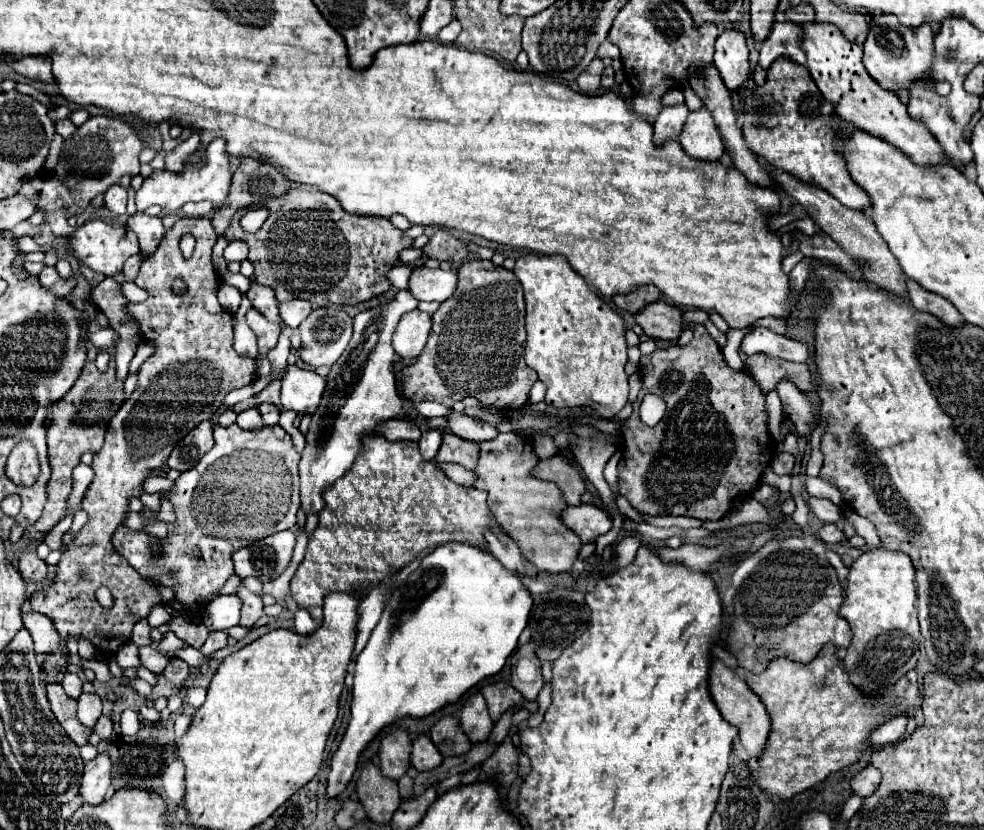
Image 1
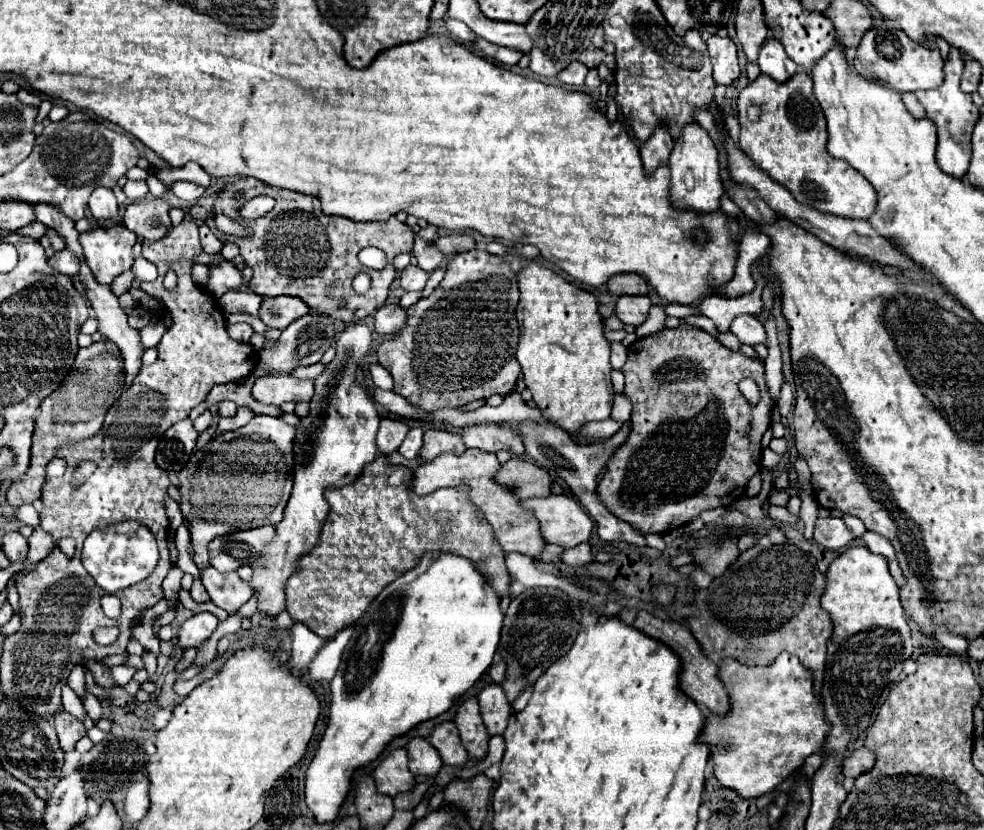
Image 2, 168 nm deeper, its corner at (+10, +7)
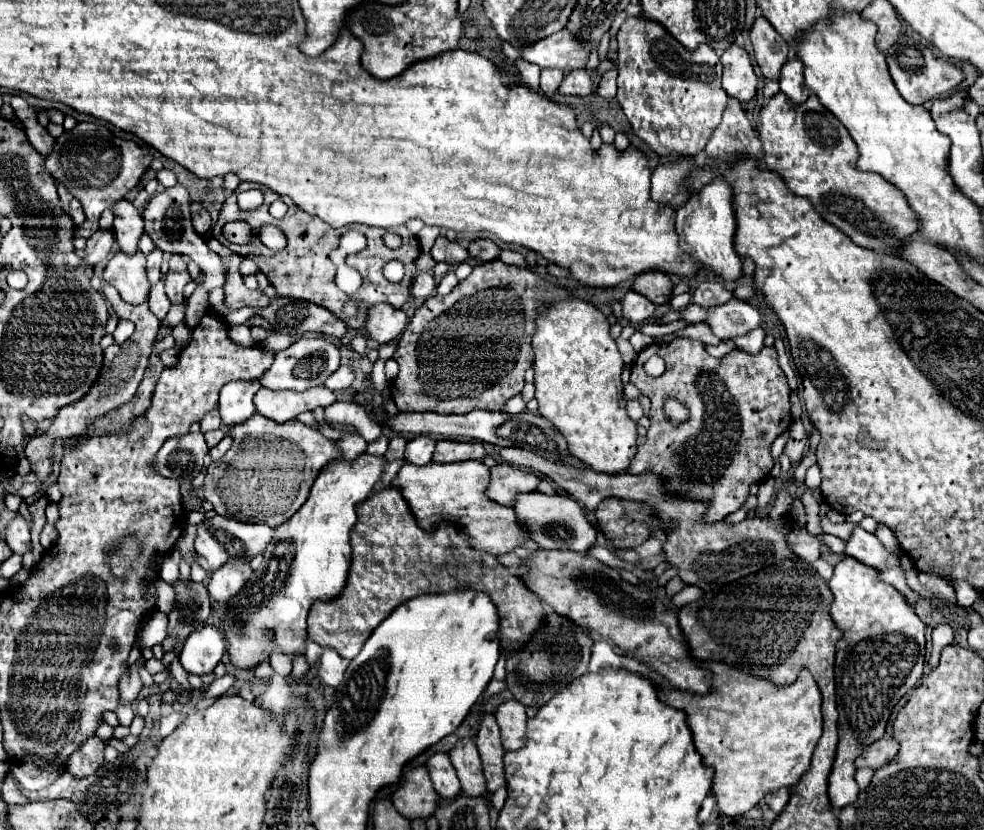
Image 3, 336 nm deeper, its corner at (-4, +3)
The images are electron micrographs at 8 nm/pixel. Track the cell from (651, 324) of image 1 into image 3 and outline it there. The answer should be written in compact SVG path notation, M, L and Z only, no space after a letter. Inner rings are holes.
M628 291L622 299L622 315L632 325L640 325L640 323L652 319L654 311L656 311L656 305L634 291Z

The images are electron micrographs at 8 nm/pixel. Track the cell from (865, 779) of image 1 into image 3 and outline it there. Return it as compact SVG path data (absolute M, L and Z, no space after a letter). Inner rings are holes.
M882 737L878 741L874 741L868 749L864 749L860 753L860 757L856 759L856 767L870 767L870 769L878 769L880 765L890 763L896 753L898 753L900 745L894 737Z

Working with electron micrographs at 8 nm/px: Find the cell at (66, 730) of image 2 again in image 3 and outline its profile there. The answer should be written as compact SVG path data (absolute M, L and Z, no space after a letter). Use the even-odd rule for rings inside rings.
M90 737L90 741L68 759L64 769L74 779L84 779L94 775L104 763L104 743L98 737Z

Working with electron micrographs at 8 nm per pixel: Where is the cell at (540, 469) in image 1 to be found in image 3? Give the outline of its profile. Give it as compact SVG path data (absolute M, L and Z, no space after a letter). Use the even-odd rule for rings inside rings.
M498 463L490 467L490 483L486 487L486 497L490 497L498 505L510 505L518 493L530 493L536 491L536 485L540 483L540 477L534 473L528 473L520 467Z

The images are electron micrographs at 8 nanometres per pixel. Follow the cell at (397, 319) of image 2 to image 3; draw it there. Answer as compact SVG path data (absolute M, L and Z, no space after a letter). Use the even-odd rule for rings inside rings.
M372 305L364 321L364 331L378 343L390 343L404 331L406 321L408 317L402 309L394 309L390 305Z

